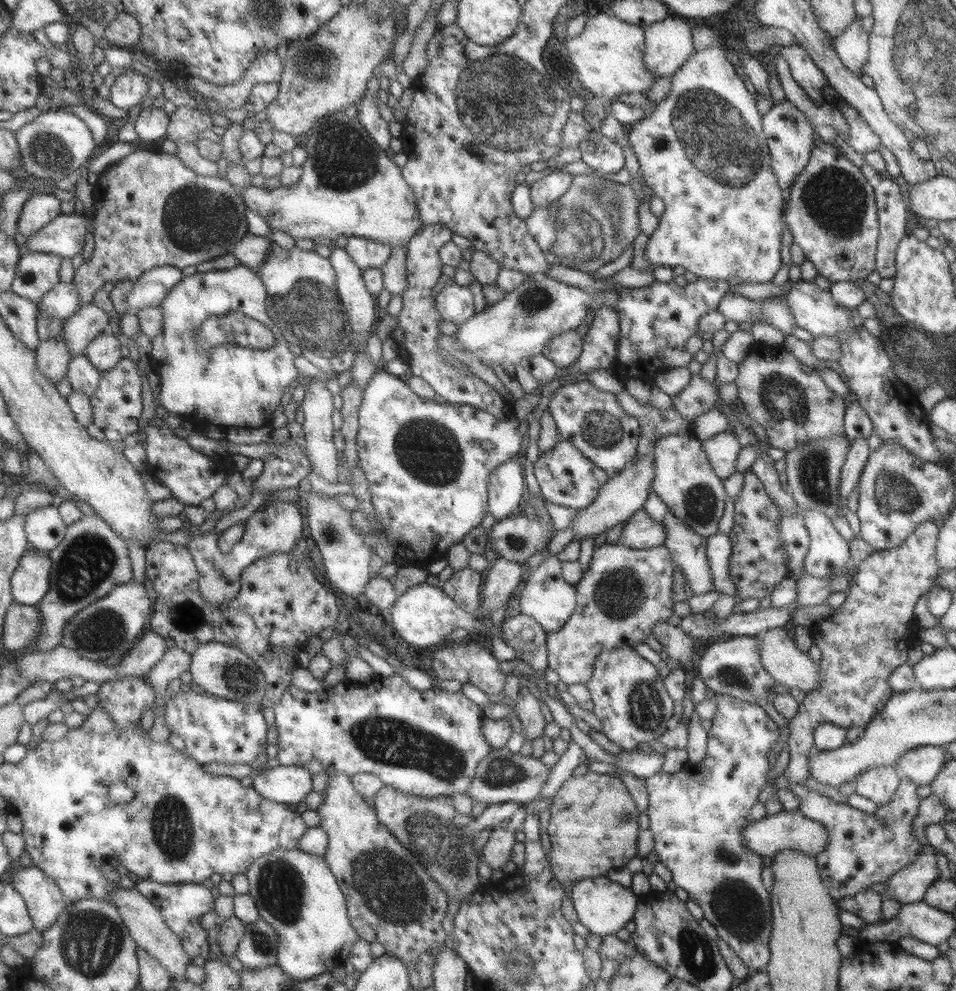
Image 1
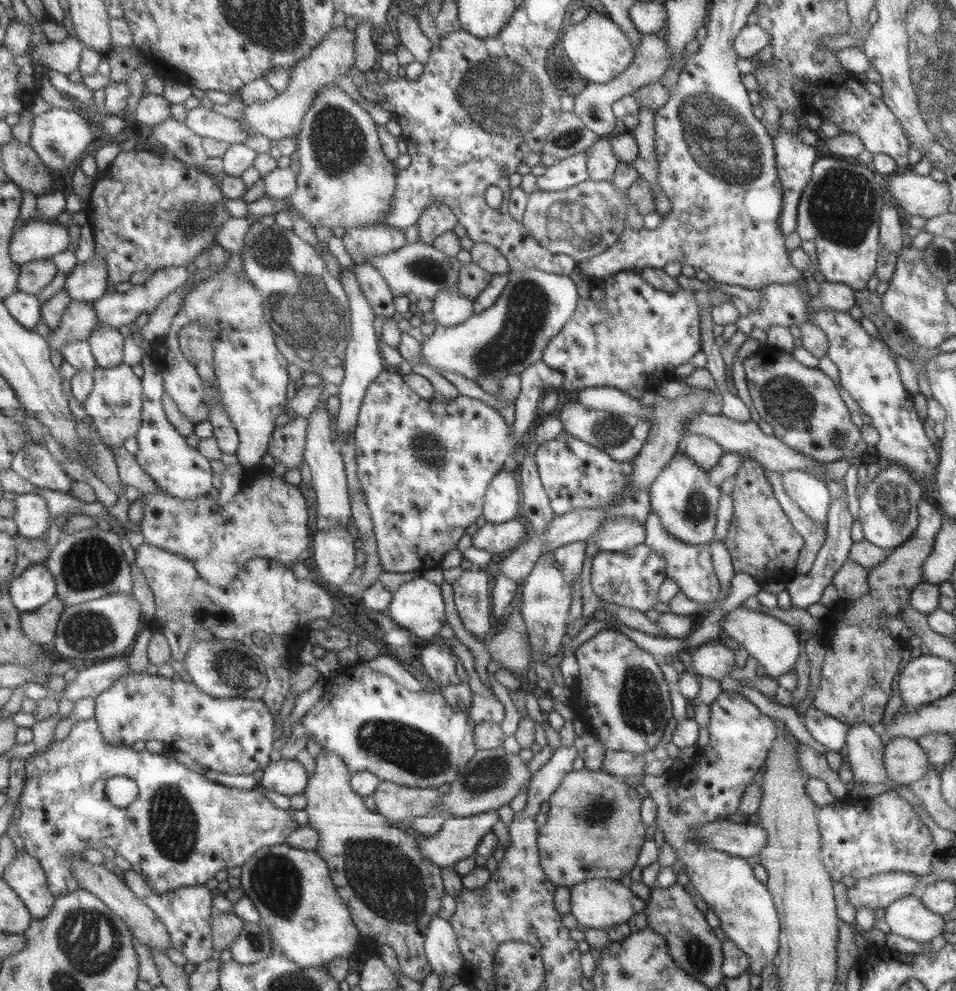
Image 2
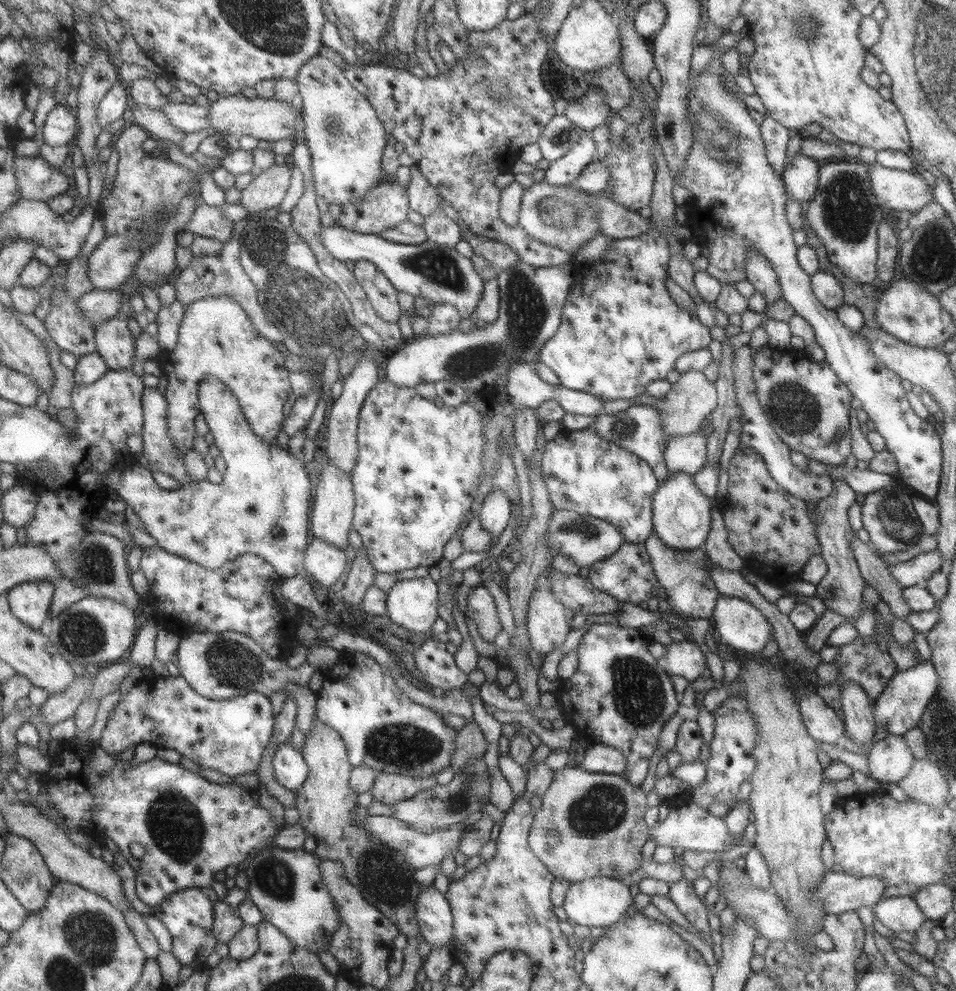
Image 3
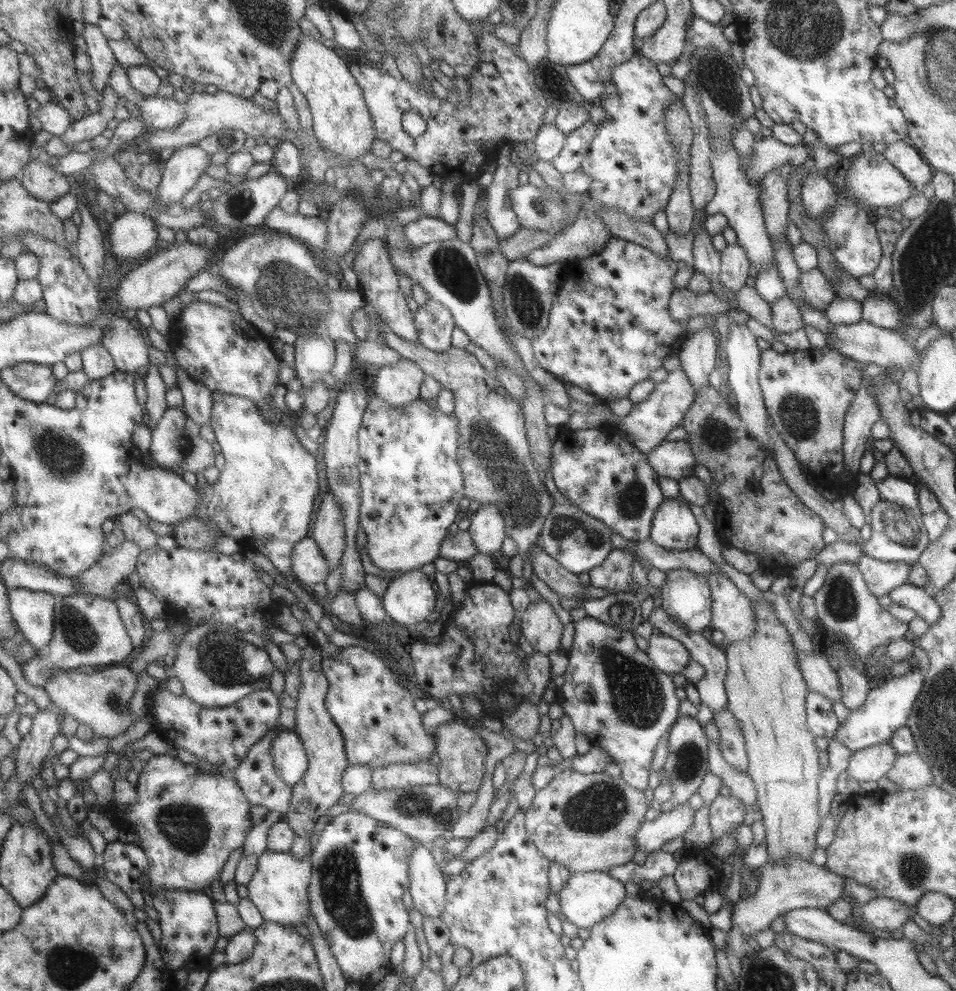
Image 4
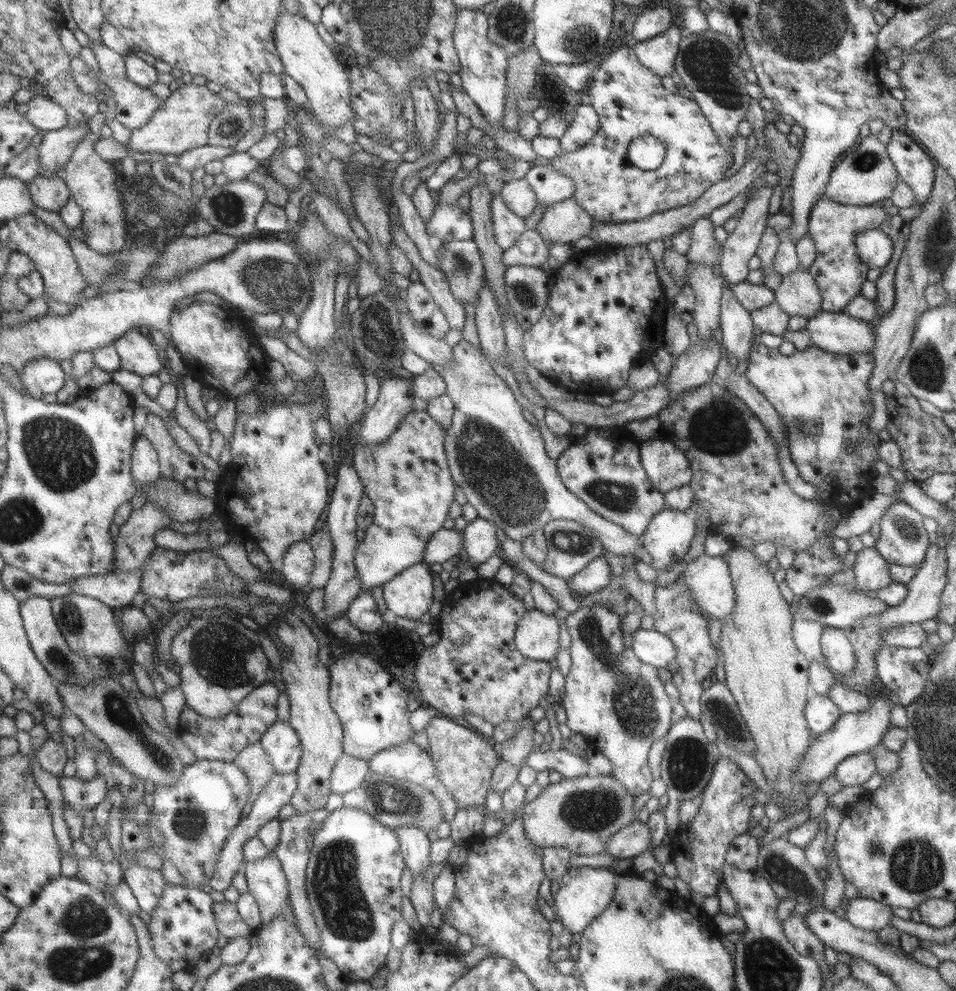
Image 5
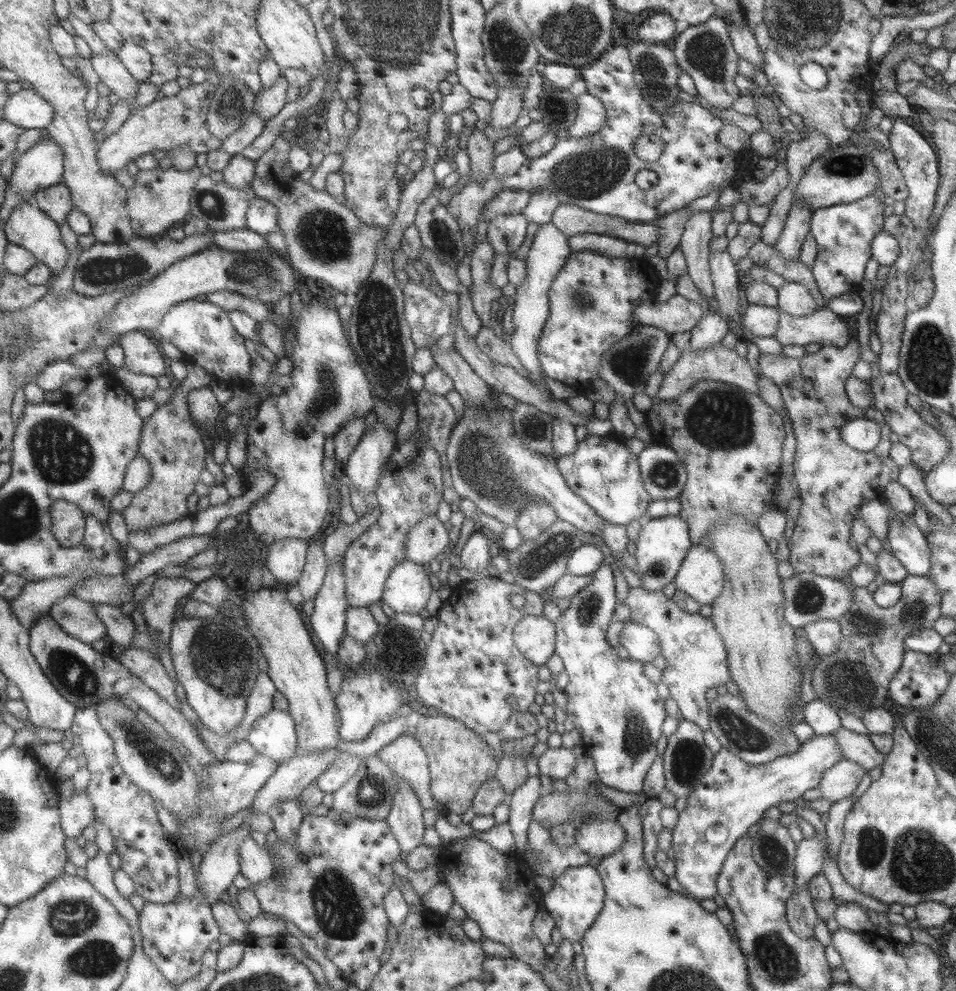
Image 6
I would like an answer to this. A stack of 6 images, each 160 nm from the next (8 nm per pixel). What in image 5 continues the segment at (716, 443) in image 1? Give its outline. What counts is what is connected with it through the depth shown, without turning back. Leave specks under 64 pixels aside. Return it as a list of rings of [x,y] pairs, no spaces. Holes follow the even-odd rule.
[[[647,439],[638,443],[640,461],[651,484],[662,493],[688,485],[692,475],[689,461],[667,439]]]

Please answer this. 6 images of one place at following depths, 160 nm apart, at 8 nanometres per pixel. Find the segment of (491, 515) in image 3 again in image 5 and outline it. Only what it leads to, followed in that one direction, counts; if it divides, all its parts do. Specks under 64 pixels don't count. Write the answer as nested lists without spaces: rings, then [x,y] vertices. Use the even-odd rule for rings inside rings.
[[[476,517],[467,522],[462,535],[464,538],[462,548],[465,554],[478,565],[498,550],[499,542],[495,537],[495,525],[488,520]]]

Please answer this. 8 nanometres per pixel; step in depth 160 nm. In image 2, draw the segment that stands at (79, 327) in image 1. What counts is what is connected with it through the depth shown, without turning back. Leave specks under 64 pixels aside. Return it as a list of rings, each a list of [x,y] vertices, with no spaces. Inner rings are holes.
[[[185,266],[165,267],[156,269],[143,284],[132,286],[127,292],[115,291],[112,294],[103,295],[99,300],[92,302],[98,316],[99,325],[106,324],[119,328],[119,326],[134,324],[137,317],[145,312],[154,311],[174,290],[185,286],[190,278],[192,278],[192,275]]]

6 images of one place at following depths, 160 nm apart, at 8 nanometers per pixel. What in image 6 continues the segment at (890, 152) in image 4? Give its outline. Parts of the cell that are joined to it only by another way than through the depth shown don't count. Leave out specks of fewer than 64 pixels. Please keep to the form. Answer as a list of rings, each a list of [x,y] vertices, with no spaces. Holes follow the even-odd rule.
[[[892,118],[893,128],[889,130],[888,141],[891,152],[893,152],[894,162],[903,176],[903,180],[908,190],[907,198],[904,200],[904,215],[911,220],[918,234],[917,250],[920,251],[920,258],[910,270],[908,270],[908,282],[918,281],[920,278],[928,277],[931,248],[930,238],[934,231],[929,229],[928,218],[936,197],[937,185],[939,184],[939,168],[937,155],[927,140],[909,124],[901,118]]]

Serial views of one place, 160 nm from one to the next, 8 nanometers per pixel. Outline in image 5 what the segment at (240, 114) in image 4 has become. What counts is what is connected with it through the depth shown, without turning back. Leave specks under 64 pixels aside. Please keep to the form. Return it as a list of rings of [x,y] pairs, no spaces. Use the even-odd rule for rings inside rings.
[[[183,84],[165,102],[163,107],[149,118],[149,123],[143,129],[131,132],[127,143],[127,152],[157,152],[162,155],[175,155],[177,158],[188,150],[209,145],[209,130],[217,115],[223,113],[227,102],[211,92],[206,85]]]

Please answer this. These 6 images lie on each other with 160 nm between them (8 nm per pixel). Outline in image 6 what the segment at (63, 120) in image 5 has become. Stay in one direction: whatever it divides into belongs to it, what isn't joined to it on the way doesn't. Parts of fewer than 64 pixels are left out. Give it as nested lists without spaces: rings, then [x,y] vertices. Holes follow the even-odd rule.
[[[31,88],[11,95],[4,119],[25,129],[48,129],[55,121],[55,108]]]

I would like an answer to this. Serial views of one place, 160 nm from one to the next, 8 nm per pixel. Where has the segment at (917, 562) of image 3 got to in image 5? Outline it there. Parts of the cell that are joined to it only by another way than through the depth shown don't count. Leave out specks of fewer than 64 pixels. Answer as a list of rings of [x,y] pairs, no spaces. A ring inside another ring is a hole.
[[[864,547],[856,553],[852,565],[854,586],[861,592],[874,591],[889,585],[892,581],[887,572],[888,564],[878,555],[874,547]]]

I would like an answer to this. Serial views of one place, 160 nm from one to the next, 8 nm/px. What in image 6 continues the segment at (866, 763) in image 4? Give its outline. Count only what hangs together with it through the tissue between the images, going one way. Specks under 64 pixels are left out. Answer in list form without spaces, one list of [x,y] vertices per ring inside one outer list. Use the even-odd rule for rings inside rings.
[[[839,759],[831,768],[825,770],[818,782],[819,798],[834,803],[851,796],[866,772],[862,766],[852,760]]]

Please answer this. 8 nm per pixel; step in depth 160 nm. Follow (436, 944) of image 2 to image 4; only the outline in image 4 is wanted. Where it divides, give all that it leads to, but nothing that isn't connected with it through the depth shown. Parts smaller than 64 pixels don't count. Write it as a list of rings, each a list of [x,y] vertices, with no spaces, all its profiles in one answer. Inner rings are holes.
[[[418,841],[410,858],[407,888],[412,906],[422,918],[440,916],[446,901],[446,876],[435,864],[428,845]]]

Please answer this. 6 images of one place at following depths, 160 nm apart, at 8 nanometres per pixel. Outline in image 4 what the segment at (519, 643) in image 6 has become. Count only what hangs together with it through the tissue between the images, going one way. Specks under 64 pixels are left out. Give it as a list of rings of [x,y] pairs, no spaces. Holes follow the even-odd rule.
[[[541,597],[531,601],[521,616],[521,633],[535,653],[558,650],[563,629],[551,604]]]

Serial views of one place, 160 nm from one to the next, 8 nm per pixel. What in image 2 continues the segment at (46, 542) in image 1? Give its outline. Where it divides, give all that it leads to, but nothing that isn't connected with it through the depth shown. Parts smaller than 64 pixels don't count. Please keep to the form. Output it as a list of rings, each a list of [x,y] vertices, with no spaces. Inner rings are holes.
[[[33,491],[18,494],[15,502],[18,509],[13,519],[17,525],[17,534],[33,539],[46,538],[52,524],[47,498]]]

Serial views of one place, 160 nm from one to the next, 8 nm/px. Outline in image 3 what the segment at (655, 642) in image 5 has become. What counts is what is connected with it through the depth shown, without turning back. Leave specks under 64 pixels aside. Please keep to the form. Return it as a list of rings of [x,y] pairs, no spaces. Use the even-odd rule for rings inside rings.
[[[692,640],[671,642],[671,645],[665,648],[663,659],[666,661],[666,672],[669,676],[679,675],[691,681],[699,678],[703,670],[706,670],[705,656]]]

